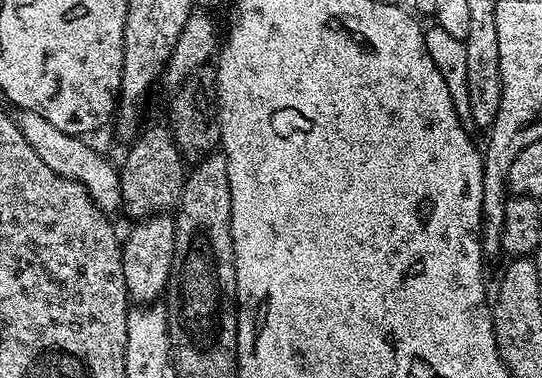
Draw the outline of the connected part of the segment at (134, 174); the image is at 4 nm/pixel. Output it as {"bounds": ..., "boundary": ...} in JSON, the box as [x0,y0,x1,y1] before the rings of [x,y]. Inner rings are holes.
{"bounds":[118,124,185,219],"boundary":[[[166,124],[155,125],[141,133],[134,138],[136,141],[132,143],[123,165],[118,166],[121,209],[135,217],[131,219],[154,217],[157,213],[174,210],[179,204],[180,195],[183,194],[185,159],[171,138],[170,128]]]}

